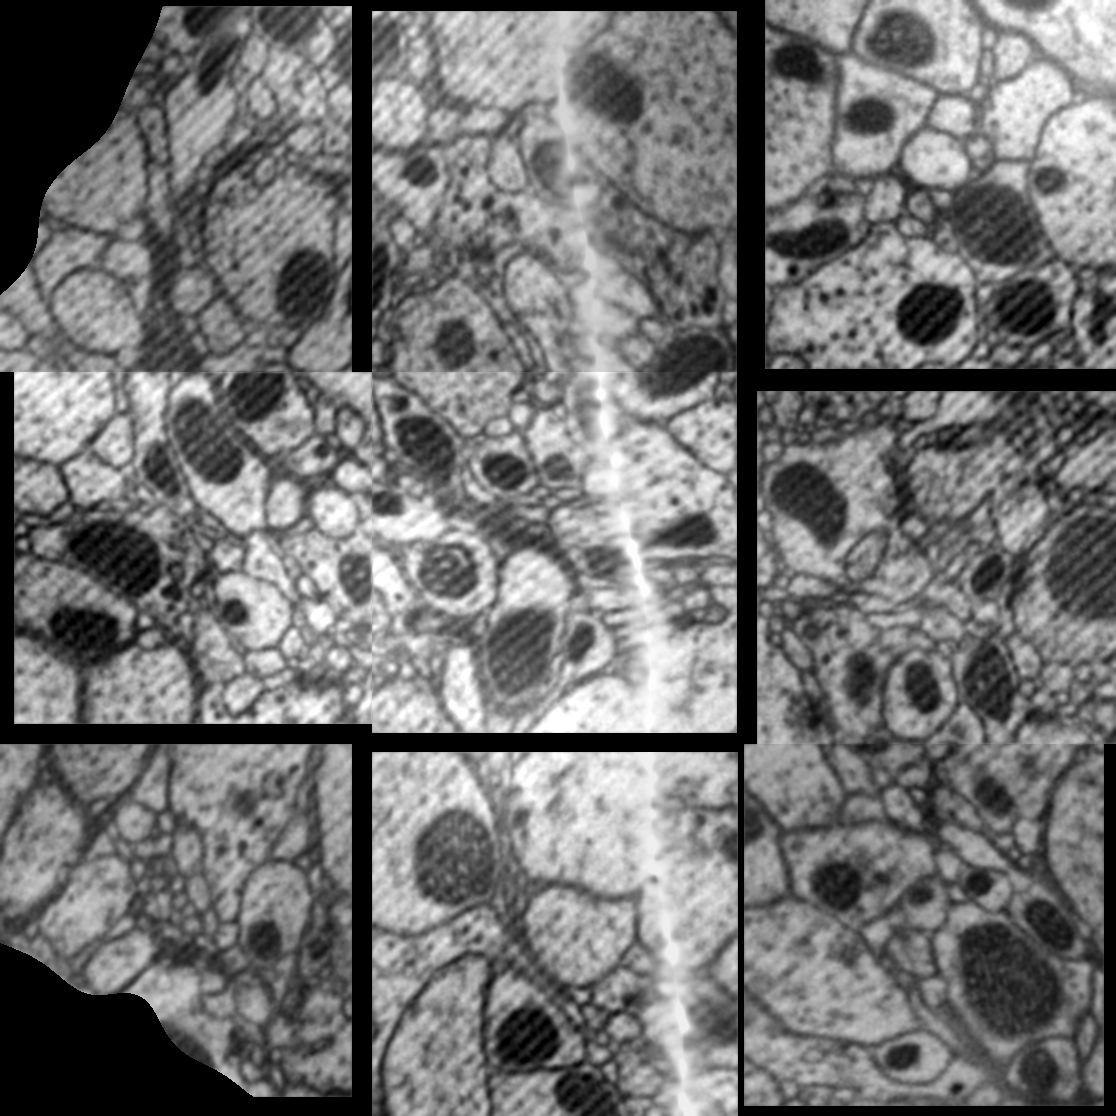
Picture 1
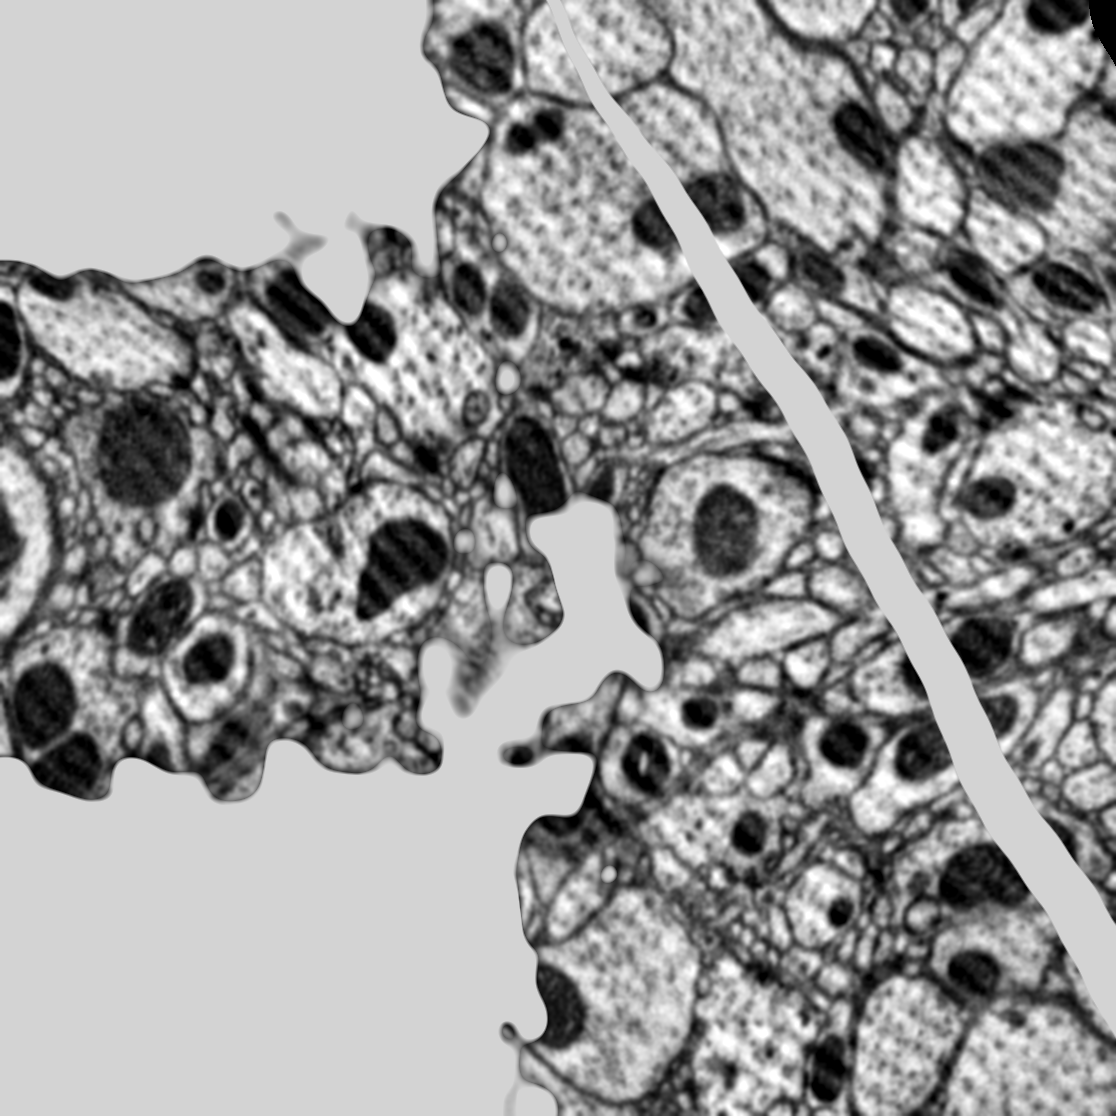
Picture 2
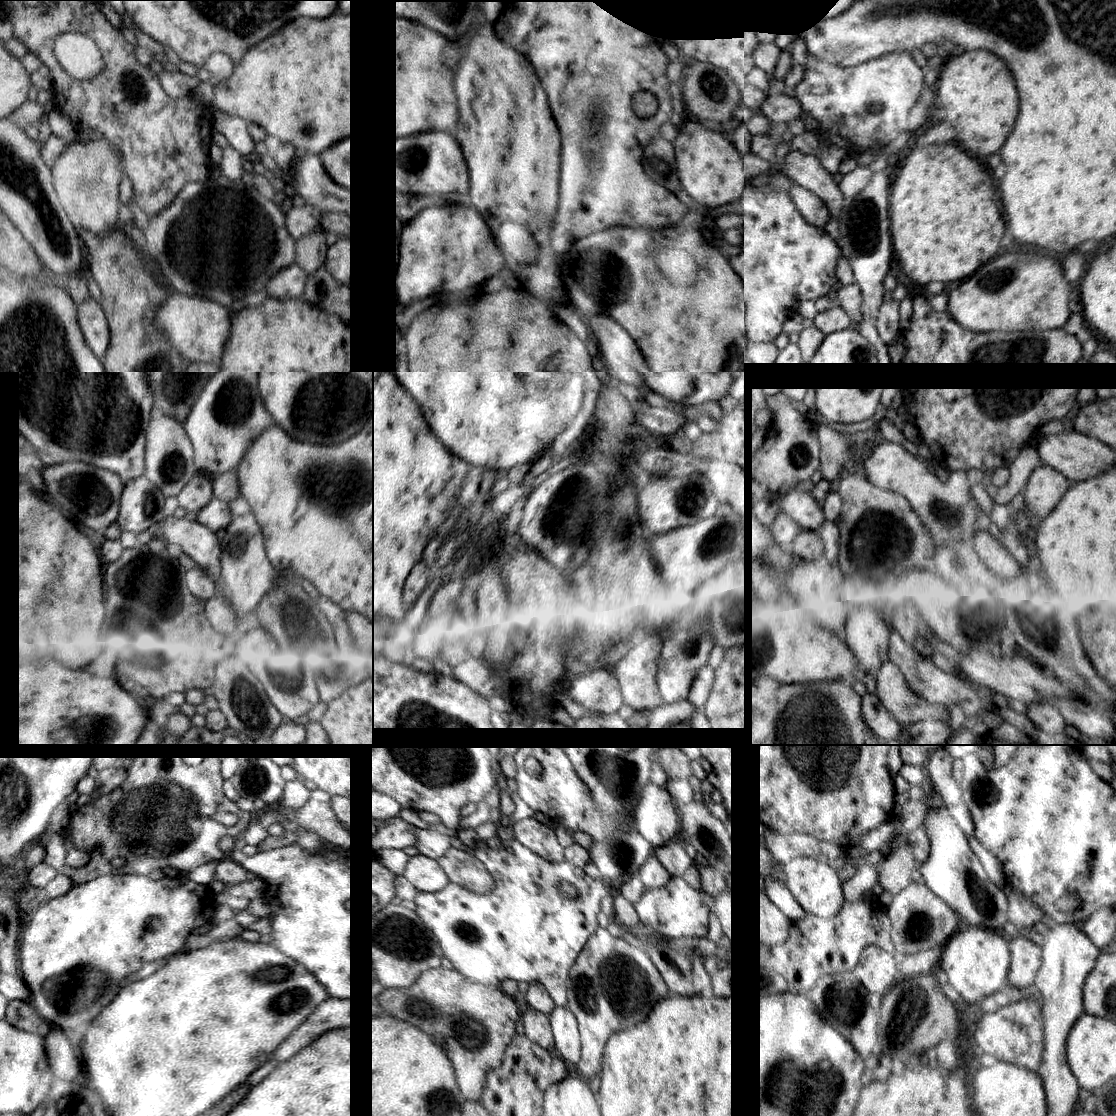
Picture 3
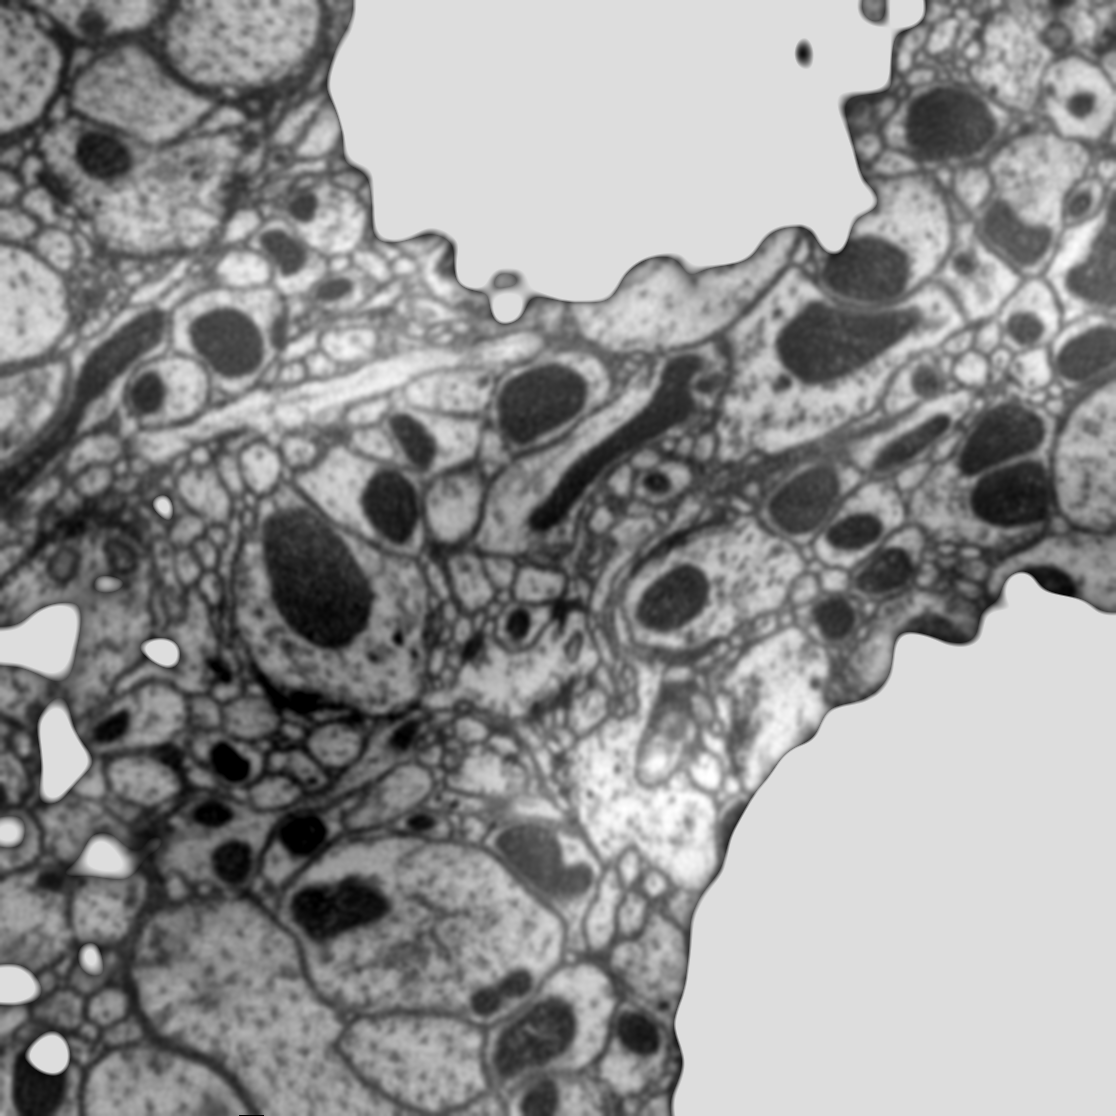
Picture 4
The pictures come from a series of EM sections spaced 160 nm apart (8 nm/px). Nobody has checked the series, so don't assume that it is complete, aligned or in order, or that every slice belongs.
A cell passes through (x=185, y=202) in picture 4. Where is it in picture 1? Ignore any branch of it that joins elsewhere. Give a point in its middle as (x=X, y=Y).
(x=131, y=562)

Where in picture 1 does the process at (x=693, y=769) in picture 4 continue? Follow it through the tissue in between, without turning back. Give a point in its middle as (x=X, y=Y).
(x=921, y=403)

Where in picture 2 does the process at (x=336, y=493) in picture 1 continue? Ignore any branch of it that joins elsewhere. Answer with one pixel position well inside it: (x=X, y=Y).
(x=772, y=773)

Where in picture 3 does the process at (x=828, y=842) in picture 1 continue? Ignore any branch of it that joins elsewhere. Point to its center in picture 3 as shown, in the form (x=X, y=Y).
(x=225, y=420)

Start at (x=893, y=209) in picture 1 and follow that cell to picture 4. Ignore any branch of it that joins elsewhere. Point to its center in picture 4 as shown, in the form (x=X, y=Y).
(x=600, y=924)

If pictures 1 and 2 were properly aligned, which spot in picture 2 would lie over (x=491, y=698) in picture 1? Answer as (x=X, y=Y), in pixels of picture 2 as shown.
(x=567, y=878)

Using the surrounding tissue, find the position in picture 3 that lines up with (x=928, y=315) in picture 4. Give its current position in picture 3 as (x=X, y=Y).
(x=256, y=453)

